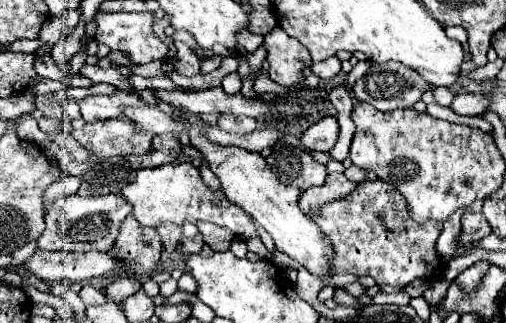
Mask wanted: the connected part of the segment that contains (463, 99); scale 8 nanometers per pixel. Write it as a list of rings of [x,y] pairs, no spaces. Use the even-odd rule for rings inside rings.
[[[455,95],[451,109],[457,115],[481,115],[487,111],[487,97],[485,95]]]

